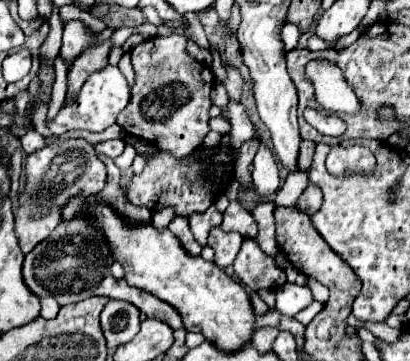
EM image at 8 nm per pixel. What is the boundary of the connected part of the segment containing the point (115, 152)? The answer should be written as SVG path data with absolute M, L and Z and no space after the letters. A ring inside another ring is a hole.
M115 138L115 140L105 140L105 142L95 144L95 150L97 150L99 154L109 156L109 158L117 158L117 156L123 152L123 148L125 148L125 142L123 142L121 138Z

